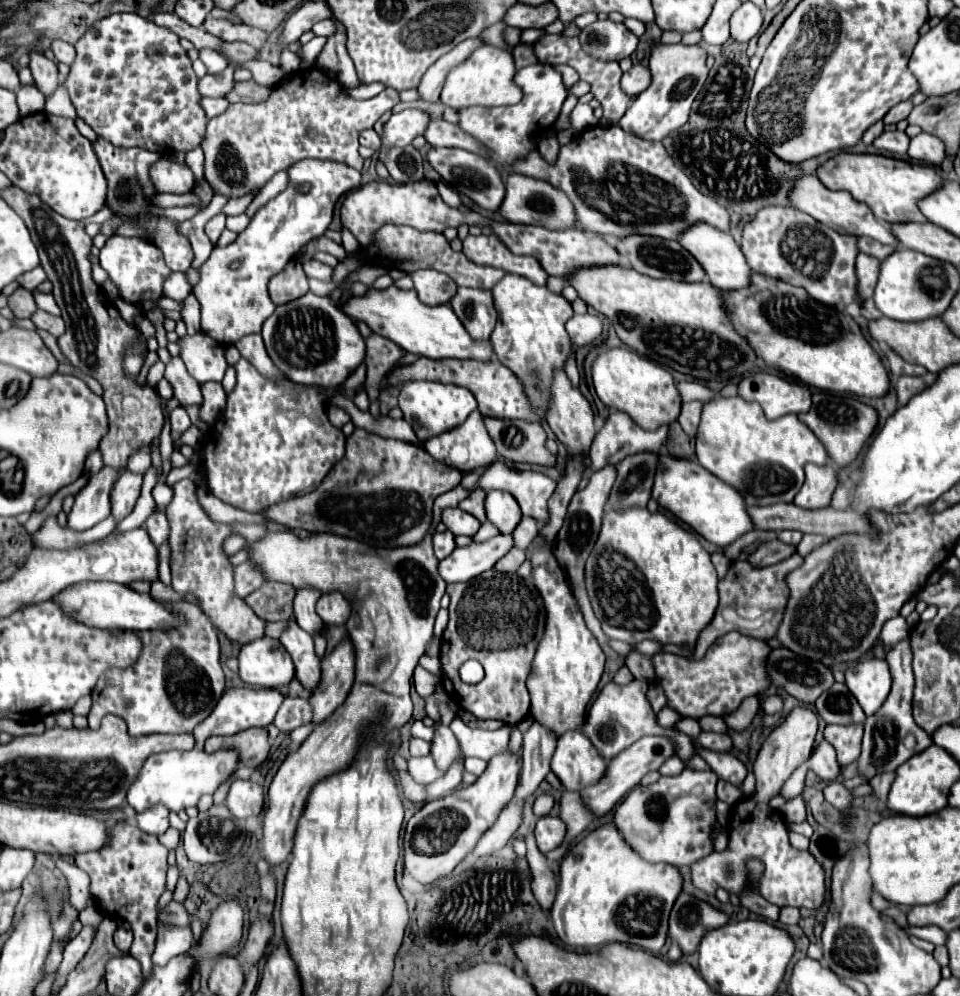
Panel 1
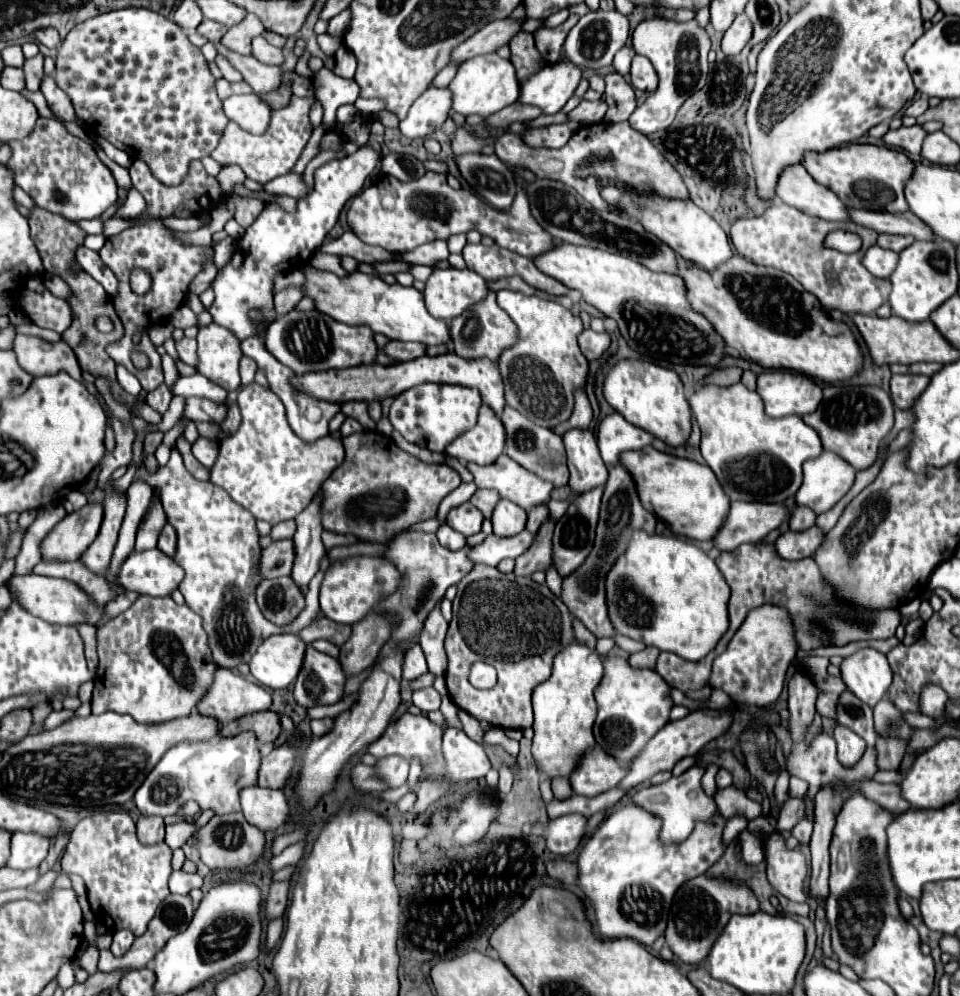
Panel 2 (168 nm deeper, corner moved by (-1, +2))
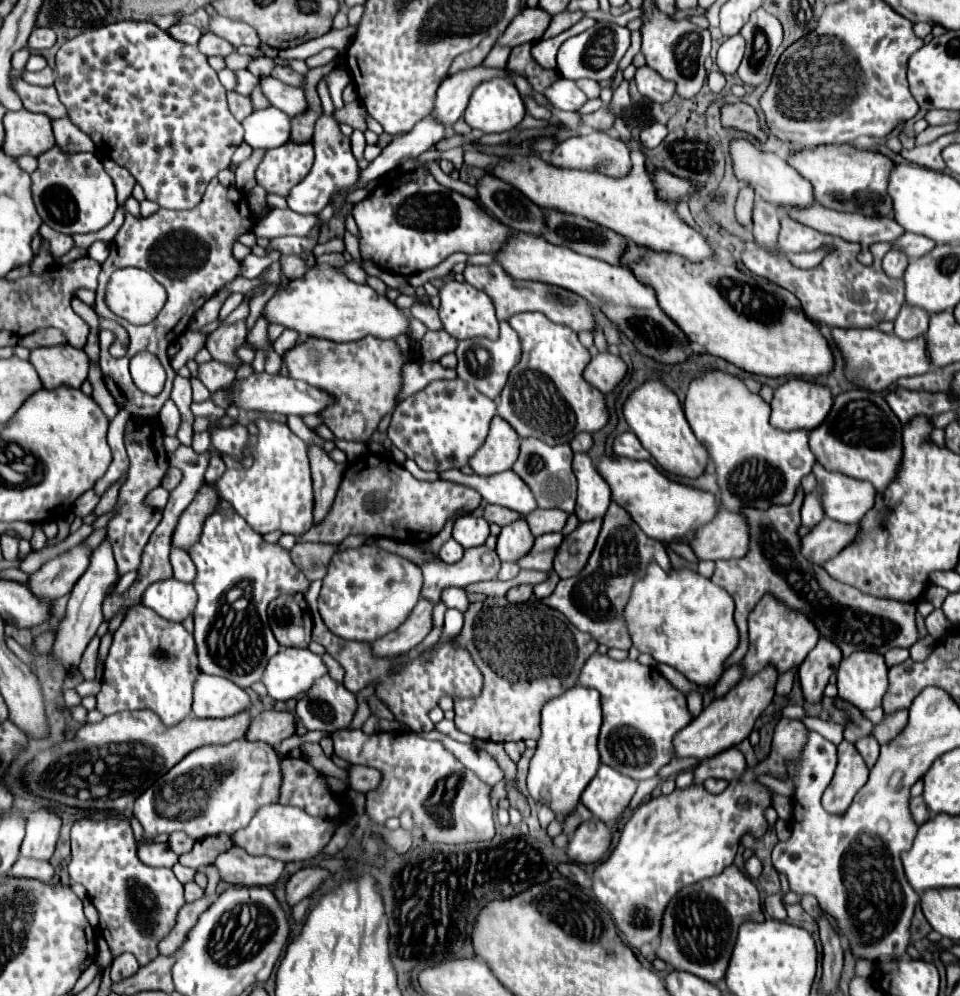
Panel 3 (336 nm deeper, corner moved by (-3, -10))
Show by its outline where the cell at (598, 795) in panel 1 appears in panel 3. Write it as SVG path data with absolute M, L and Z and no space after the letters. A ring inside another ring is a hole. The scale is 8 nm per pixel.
M764 668L764 672L756 672L756 676L748 676L748 680L740 678L736 686L730 688L728 694L716 698L710 706L706 706L698 718L694 718L686 728L682 728L674 738L676 756L696 756L698 760L720 754L736 744L740 744L754 728L754 722L764 712L764 708L774 698L774 686L778 680L778 672L774 668Z

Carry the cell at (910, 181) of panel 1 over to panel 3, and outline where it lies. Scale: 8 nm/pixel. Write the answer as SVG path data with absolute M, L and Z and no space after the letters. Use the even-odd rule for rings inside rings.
M824 144L810 150L792 152L786 162L812 184L818 204L836 212L858 212L864 216L892 216L892 200L886 192L894 162L878 152L858 150L850 144Z

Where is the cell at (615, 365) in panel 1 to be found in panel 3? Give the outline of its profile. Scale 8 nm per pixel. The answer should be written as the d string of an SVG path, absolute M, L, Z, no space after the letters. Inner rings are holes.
M650 380L638 390L634 390L624 404L624 418L632 432L640 436L644 448L668 474L682 478L698 478L704 474L706 464L710 462L708 450L696 440L694 432L690 430L678 396L670 392L664 384Z

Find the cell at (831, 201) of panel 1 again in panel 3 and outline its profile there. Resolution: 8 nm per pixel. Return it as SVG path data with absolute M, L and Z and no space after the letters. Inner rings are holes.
M732 138L730 140L730 156L732 156L732 168L734 176L750 186L758 198L774 204L774 206L810 206L814 204L812 198L812 186L806 182L792 166L788 166L778 154L766 152L758 148L758 142L750 138Z

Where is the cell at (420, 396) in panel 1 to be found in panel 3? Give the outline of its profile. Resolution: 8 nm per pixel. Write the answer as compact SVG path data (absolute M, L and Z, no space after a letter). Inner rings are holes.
M460 378L436 380L396 406L388 428L388 438L422 470L444 472L468 464L470 456L474 456L474 452L484 444L490 420L494 416L496 402L480 394L476 386Z

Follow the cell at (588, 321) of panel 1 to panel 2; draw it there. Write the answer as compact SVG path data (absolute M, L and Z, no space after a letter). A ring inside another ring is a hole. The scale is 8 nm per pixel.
M586 328L584 332L580 332L578 336L578 344L580 344L580 350L582 354L588 358L588 360L594 360L598 356L602 356L608 346L610 346L610 336L606 332L594 332L590 328Z

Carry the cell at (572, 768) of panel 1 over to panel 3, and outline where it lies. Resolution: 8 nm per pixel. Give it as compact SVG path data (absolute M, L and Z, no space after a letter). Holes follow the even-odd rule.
M600 766L598 774L592 778L592 782L582 792L582 804L602 822L610 824L616 822L622 812L628 808L638 782L622 776L620 772Z

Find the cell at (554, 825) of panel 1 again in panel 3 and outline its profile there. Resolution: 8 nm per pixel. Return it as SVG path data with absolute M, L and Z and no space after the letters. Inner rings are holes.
M598 818L582 822L570 840L566 852L578 864L592 864L602 860L612 844L612 830Z

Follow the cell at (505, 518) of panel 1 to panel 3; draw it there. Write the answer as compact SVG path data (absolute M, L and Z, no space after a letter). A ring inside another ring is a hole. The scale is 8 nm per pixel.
M516 520L502 528L498 536L496 552L502 562L516 562L520 556L526 556L534 544L534 536L526 524L526 520Z

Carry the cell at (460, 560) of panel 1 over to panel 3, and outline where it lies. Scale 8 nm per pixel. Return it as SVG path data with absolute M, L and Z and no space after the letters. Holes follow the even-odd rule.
M544 534L538 536L534 542L534 548L518 560L520 568L528 568L528 570L542 570L542 572L550 572L552 570L552 560L556 554L556 548L562 542L562 534Z

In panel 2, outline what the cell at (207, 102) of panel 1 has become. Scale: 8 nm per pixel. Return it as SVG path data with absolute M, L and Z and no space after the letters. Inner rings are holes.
M240 94L222 100L226 116L252 134L262 134L270 120L270 106L254 94Z

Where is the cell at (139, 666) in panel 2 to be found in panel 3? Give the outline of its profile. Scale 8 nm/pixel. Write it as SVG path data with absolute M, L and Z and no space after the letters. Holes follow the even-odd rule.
M136 606L126 614L126 618L122 620L120 628L114 634L114 640L112 640L112 646L106 658L106 666L104 666L102 690L96 696L98 698L96 708L104 712L104 716L110 716L122 710L152 710L160 716L160 720L166 726L174 726L190 714L192 686L198 674L200 674L200 668L198 668L196 644L194 644L192 634L188 634L182 624L164 620L146 606L142 608Z

